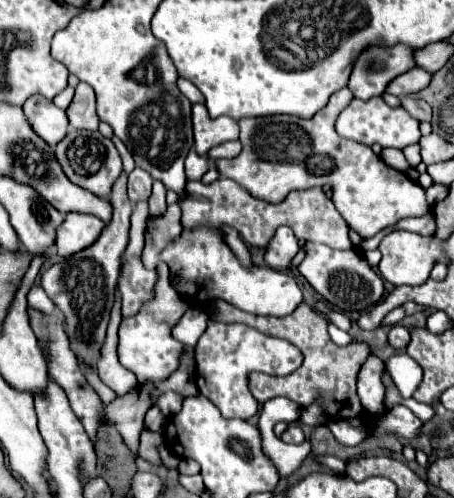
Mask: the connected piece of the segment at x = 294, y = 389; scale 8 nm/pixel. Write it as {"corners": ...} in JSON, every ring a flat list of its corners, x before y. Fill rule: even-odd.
{"corners":[[215,301,211,317,217,321,223,321,223,323,245,323,265,335,275,335,275,337,287,339,301,349,305,359,303,359,303,365,299,369,295,369,293,373,283,375,283,377,271,377,271,375,263,375,263,373,251,375,251,393,259,403,265,403,279,395,299,403,301,407,311,405,313,401,321,401,325,413,333,419,351,417,351,405,359,405,355,383,357,383,357,373,359,373,361,365,365,363,367,355,371,353,369,345,367,343,353,343,347,347,335,345,327,333,329,321,323,315,319,315,313,307,309,307,305,301,287,317,261,317,261,315,245,313,225,301]]}

